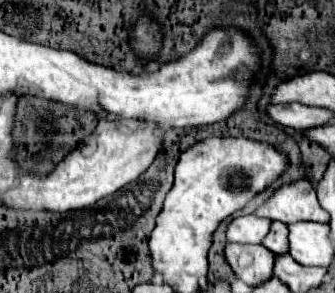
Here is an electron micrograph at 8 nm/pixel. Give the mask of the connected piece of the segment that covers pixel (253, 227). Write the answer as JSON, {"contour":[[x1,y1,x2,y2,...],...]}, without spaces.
{"contour":[[241,216,229,222,227,226,227,240,237,244,261,244,265,234,269,232,271,220,257,218,257,216]]}

